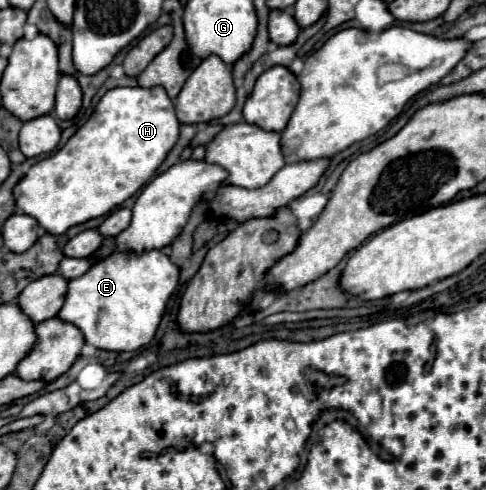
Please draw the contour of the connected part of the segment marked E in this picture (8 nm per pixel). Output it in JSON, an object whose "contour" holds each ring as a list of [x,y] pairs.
{"contour":[[[156,249],[142,251],[142,253],[116,251],[96,261],[84,275],[68,281],[66,299],[56,317],[76,325],[82,331],[88,345],[94,345],[106,351],[136,351],[142,345],[150,343],[152,337],[156,335],[166,303],[178,285],[178,275],[180,275],[180,269],[162,251],[156,251]]]}

